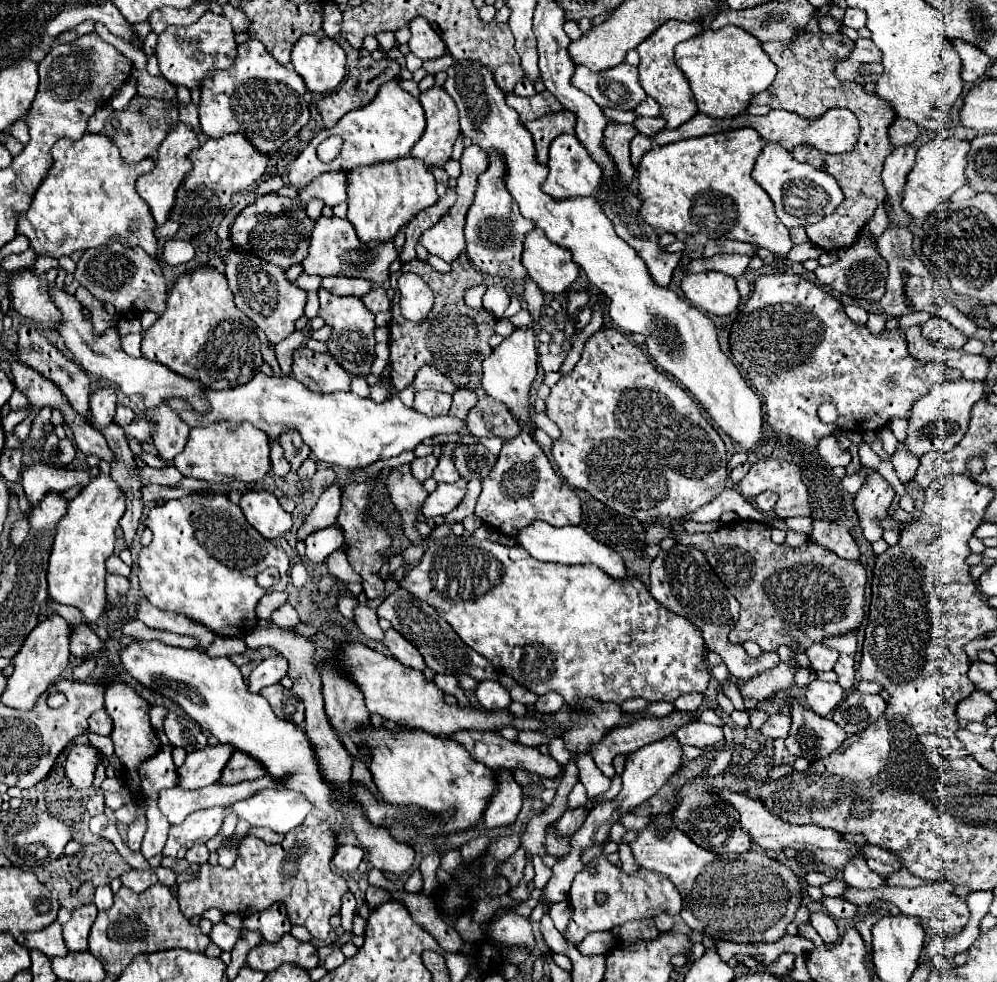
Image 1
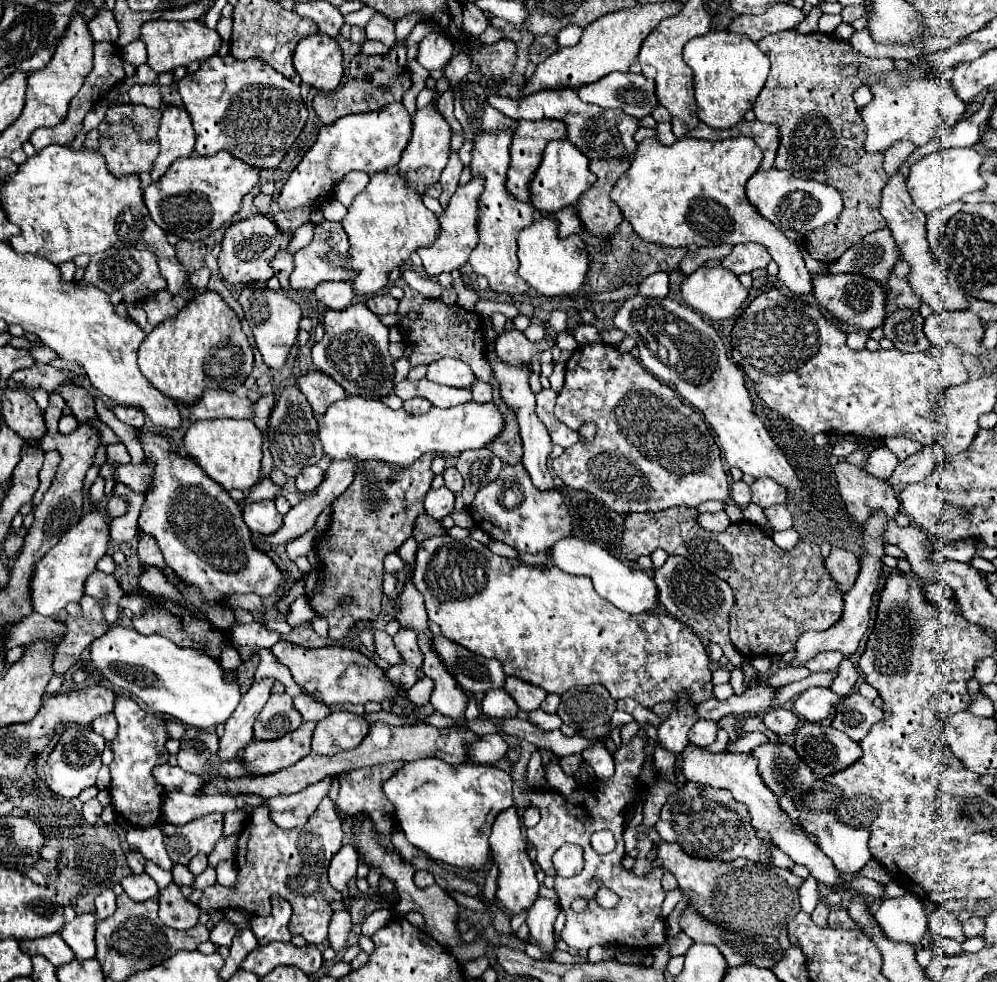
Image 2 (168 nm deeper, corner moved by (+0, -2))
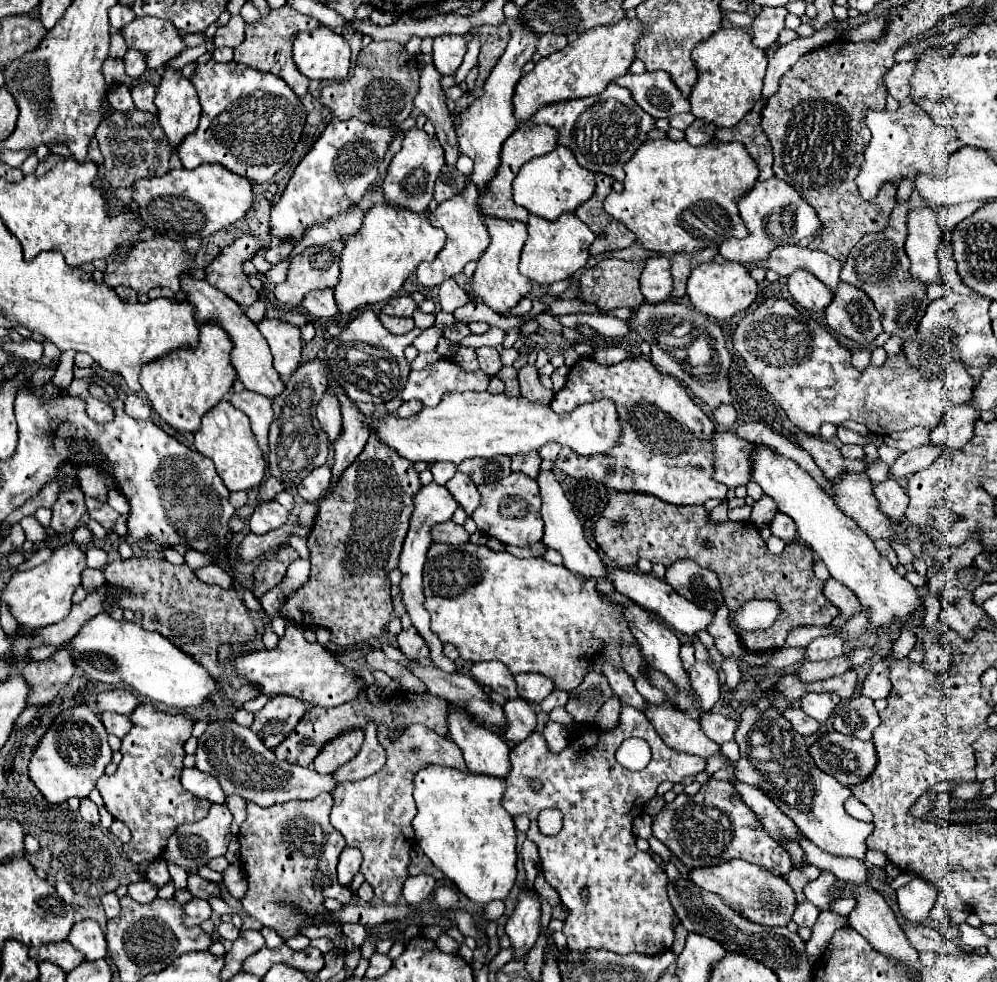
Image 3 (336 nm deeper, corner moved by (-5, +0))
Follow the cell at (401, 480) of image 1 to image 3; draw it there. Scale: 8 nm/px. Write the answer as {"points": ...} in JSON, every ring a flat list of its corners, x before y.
{"points":[[452,521,440,523,436,527,432,527,432,539,436,543,448,543,448,545,462,545,470,541,470,535,466,533,466,529,462,525,456,525]]}

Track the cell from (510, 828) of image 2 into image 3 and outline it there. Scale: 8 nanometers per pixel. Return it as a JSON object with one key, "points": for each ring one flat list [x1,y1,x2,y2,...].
{"points":[[522,889,518,905,506,923,506,935,512,941,516,959,522,959,540,937,540,903,532,891]]}

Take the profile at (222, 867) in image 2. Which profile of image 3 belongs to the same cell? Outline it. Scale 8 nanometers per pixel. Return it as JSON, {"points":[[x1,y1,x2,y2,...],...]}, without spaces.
{"points":[[232,863,224,871,222,879,224,879,224,887,228,889,228,893,232,897,236,897,236,899,244,897,244,893,246,893,246,875,244,875,244,869,242,869,240,863]]}

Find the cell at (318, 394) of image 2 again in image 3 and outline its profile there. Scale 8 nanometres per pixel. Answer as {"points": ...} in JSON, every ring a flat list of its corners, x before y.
{"points":[[326,391,322,401,318,403,316,417,320,421,320,427,326,431,328,441,336,441,336,437,340,437,342,417,340,417,340,403,330,391]]}

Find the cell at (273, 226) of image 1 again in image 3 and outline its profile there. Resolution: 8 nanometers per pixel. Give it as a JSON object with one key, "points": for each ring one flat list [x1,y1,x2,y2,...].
{"points":[[242,235,224,253,204,269,204,279,234,299,242,309,250,307,258,299,258,291,250,287,242,273,242,261,252,259,258,251,258,243,252,235]]}

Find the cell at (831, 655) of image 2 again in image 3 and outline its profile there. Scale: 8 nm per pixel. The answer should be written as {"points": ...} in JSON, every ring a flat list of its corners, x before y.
{"points":[[816,637,806,647,808,661,828,661,828,659,840,657,842,653,844,653,844,643,840,637]]}

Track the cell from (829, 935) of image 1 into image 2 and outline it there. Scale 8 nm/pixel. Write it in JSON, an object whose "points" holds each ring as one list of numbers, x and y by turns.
{"points":[[819,903,815,907,815,911,811,913,811,919,815,921,817,927,823,927,823,929,829,929,829,923,827,923,827,917,829,917,829,907,825,903]]}

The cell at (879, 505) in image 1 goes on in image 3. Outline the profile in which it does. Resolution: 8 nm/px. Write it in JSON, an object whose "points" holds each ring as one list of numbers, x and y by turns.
{"points":[[970,403,954,405,944,413,940,425,930,433,930,439,942,449,958,449,972,437,978,419,980,411,972,409]]}

